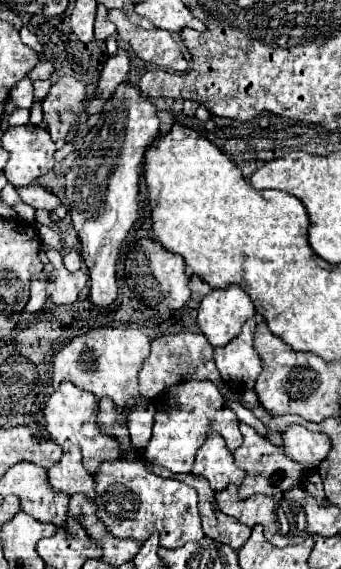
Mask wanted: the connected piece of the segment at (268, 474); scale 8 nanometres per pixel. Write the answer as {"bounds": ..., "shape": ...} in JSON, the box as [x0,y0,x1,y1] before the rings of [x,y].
{"bounds":[233,423,307,499],"shape":[[[241,423],[241,433],[243,433],[243,445],[233,451],[235,461],[241,465],[241,469],[245,469],[245,479],[239,485],[239,497],[241,499],[249,499],[251,495],[257,495],[257,493],[275,495],[279,491],[285,491],[285,489],[291,489],[291,487],[305,483],[307,469],[303,463],[289,459],[281,447],[271,445],[267,437],[259,435],[253,427],[249,427],[245,423]]]}

